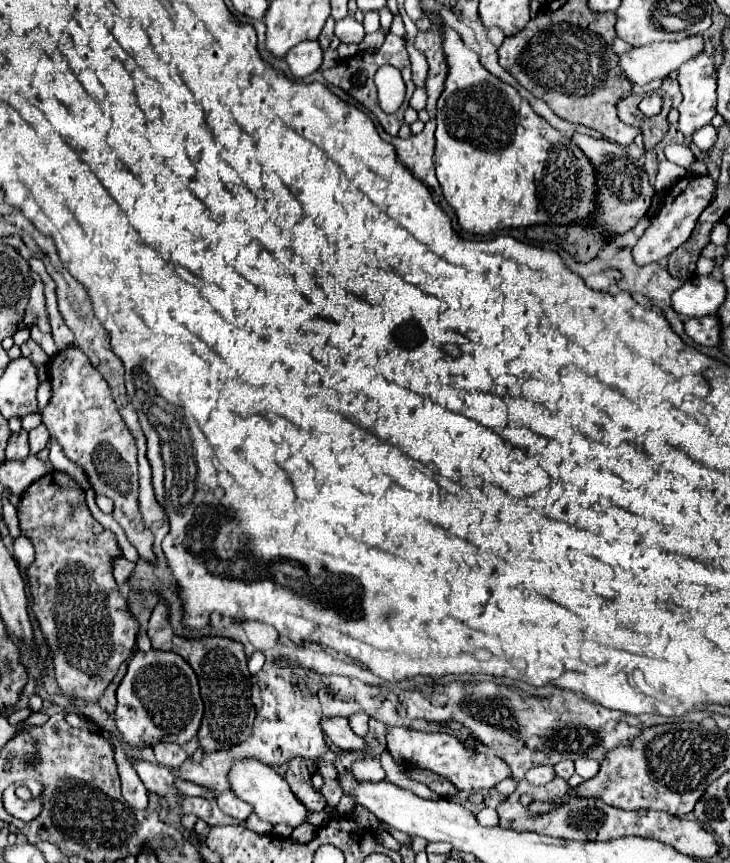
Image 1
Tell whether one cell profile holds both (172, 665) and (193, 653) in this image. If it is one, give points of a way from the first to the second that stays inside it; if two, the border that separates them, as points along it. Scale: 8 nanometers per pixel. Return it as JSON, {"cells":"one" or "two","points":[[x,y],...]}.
{"cells":"two","points":[[152,647],[157,650],[175,652],[175,654],[182,656],[189,662],[199,679],[204,710]]}

